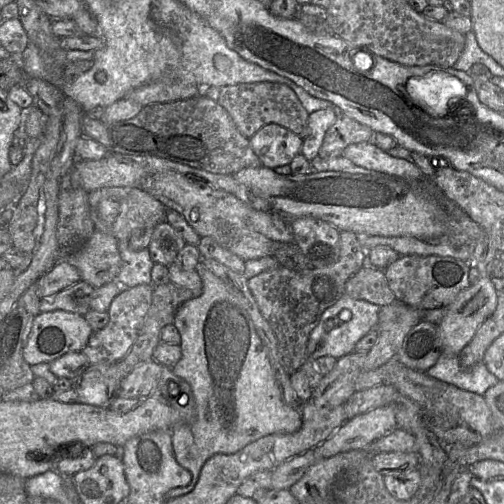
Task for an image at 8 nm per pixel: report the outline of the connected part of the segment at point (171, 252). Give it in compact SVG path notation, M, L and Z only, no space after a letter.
M164 220L155 226L147 248L154 263L169 266L186 244L182 235Z

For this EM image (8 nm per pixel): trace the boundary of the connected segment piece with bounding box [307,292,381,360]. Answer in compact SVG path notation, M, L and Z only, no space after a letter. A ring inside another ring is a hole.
M345 292L334 305L322 312L317 325L311 331L307 344L308 358L315 360L322 356L332 356L336 359L340 359L345 355L354 353L357 342L376 328L380 309L381 307L379 305L365 300L354 299ZM343 311L350 312L350 319L348 321L341 320L340 314ZM328 319L339 320L338 325L329 331L327 331L326 326ZM320 339L323 339L324 342L321 346L319 346Z

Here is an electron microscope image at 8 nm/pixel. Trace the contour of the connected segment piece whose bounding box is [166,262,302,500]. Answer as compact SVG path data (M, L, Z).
M201 262L196 270L203 281L202 294L184 302L176 311L173 325L181 336L182 357L172 367L173 373L191 387L195 400L195 416L189 423L177 424L172 431L172 446L177 462L189 470L192 480L189 485L171 489L166 499L171 500L193 490L205 462L216 454L234 454L246 445L270 434L290 434L302 425L301 412L286 404L275 381L267 349L244 305L234 296L225 283Z

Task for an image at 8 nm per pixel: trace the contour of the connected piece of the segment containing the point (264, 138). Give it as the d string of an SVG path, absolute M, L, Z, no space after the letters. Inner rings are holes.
M278 124L265 125L249 142L261 165L271 169L289 165L303 145L303 139Z

